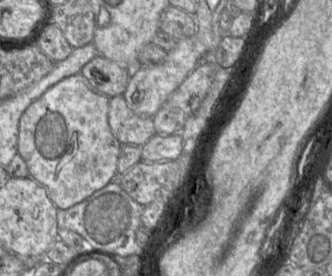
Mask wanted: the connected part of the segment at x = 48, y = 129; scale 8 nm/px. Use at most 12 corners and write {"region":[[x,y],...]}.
{"region":[[81,74],[22,114],[18,153],[58,210],[105,187],[121,143]]}

